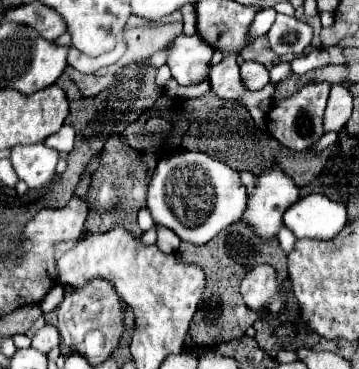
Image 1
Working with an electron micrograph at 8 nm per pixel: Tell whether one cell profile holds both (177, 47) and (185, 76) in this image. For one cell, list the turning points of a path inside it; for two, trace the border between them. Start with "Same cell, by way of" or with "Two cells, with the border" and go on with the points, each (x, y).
Same cell, by way of (183, 62)

